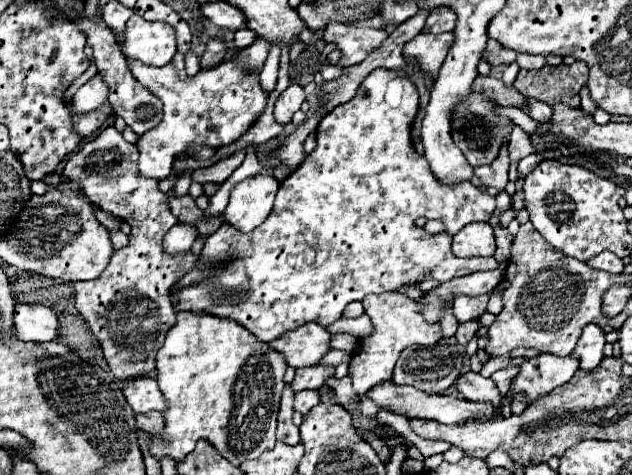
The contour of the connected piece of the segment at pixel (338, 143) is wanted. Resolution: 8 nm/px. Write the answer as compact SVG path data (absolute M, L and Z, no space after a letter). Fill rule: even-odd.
M378 68L374 69L360 85L356 97L344 105L338 105L332 113L328 113L318 129L316 129L316 137L318 137L318 145L316 149L298 165L298 169L288 175L282 183L280 183L280 189L278 189L278 195L276 195L276 203L274 203L274 209L272 213L268 215L268 219L256 227L254 231L250 233L240 233L238 229L234 229L232 225L222 225L216 233L210 235L210 239L206 237L206 243L204 243L204 249L200 253L200 265L206 265L210 267L210 273L208 273L208 279L198 283L198 285L190 285L190 287L184 287L180 293L178 293L178 301L176 301L176 311L190 311L190 313L210 313L214 317L230 317L232 321L238 321L242 323L242 327L246 327L254 337L258 337L258 341L272 341L292 329L298 329L300 325L308 323L308 321L314 321L322 327L328 327L330 323L334 323L336 319L340 319L344 307L352 301L362 301L366 295L370 293L384 293L384 291L396 291L400 287L408 287L408 285L416 285L420 281L424 281L428 275L432 279L438 279L440 283L448 281L448 279L454 279L454 277L462 277L462 275L470 275L470 273L476 273L476 271L492 271L498 267L496 259L494 257L486 257L486 259L458 259L452 249L450 249L450 243L452 243L452 236L454 233L458 233L464 225L468 223L474 223L474 221L488 221L490 215L494 213L494 197L488 195L486 191L480 191L476 189L470 181L464 181L464 183L458 183L458 185L442 185L434 179L430 167L428 167L428 161L426 159L420 159L420 155L416 153L414 145L412 145L412 121L416 117L416 111L418 111L418 91L414 87L414 83L396 73L396 71L388 71L388 69ZM418 217L426 217L426 219L440 219L444 221L446 225L446 232L441 232L436 235L430 235L426 233L424 229L418 229L416 227L416 219Z

